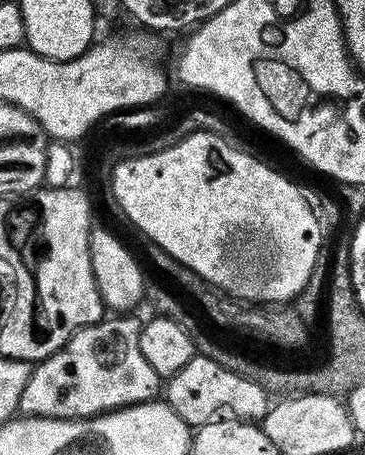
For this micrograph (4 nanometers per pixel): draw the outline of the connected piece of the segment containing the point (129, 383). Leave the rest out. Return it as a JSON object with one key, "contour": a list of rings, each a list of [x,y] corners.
{"contour":[[[105,317],[99,323],[83,327],[78,333],[74,333],[70,337],[70,341],[63,347],[62,350],[56,351],[49,359],[42,359],[32,368],[32,375],[26,383],[25,389],[22,390],[22,395],[19,404],[19,414],[27,417],[33,415],[34,417],[46,417],[47,419],[88,419],[92,415],[102,415],[106,411],[117,411],[120,407],[129,407],[135,403],[147,403],[155,400],[156,395],[161,394],[162,391],[162,376],[154,369],[150,369],[150,361],[146,361],[146,357],[142,357],[142,345],[140,344],[140,328],[142,326],[141,320],[128,319],[132,317]]]}

